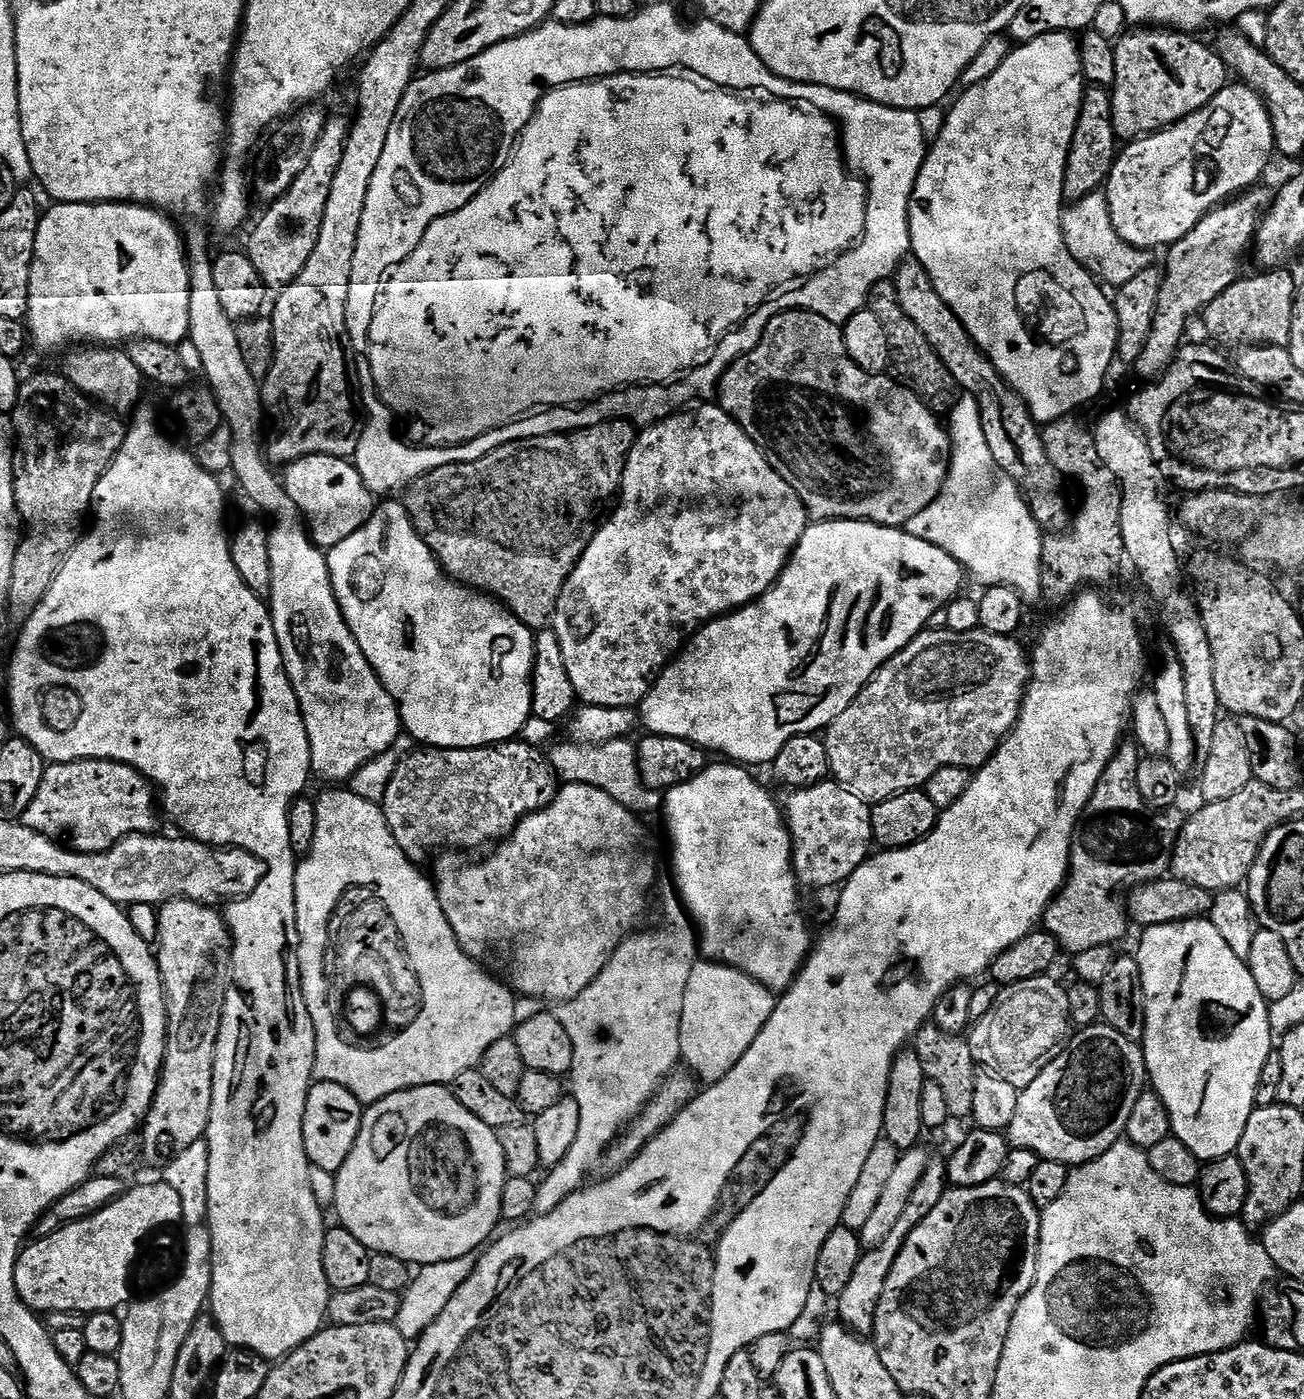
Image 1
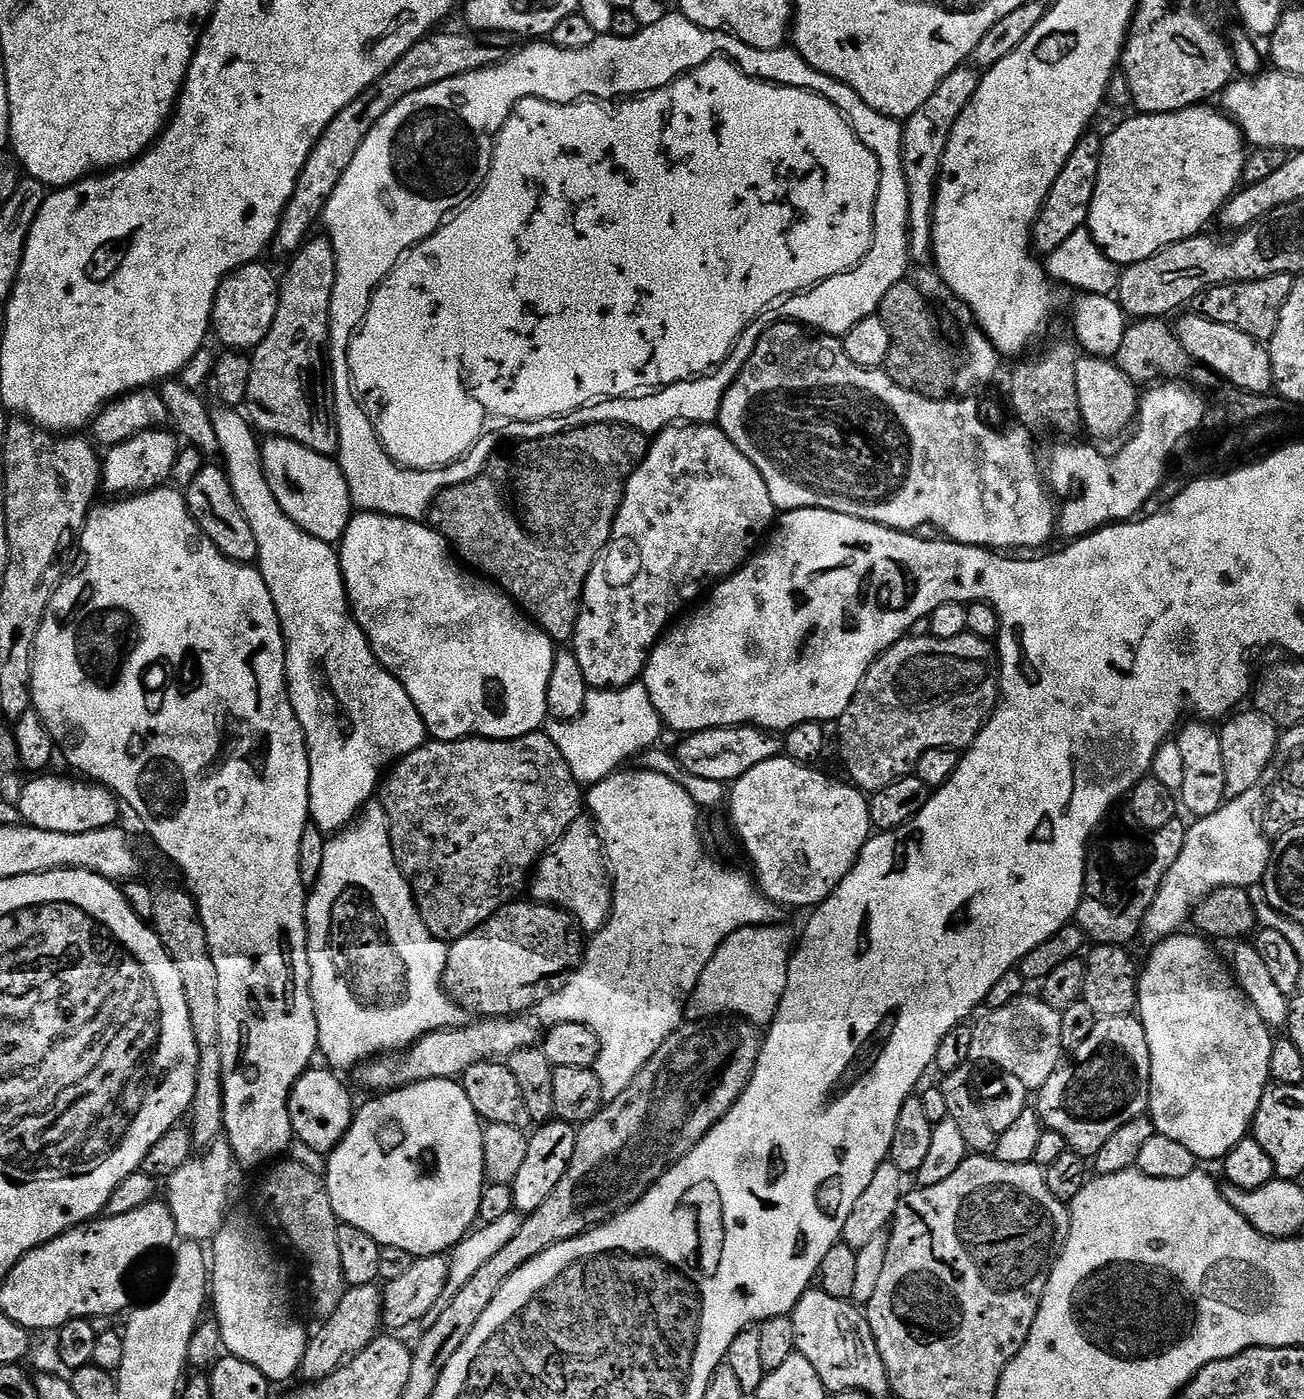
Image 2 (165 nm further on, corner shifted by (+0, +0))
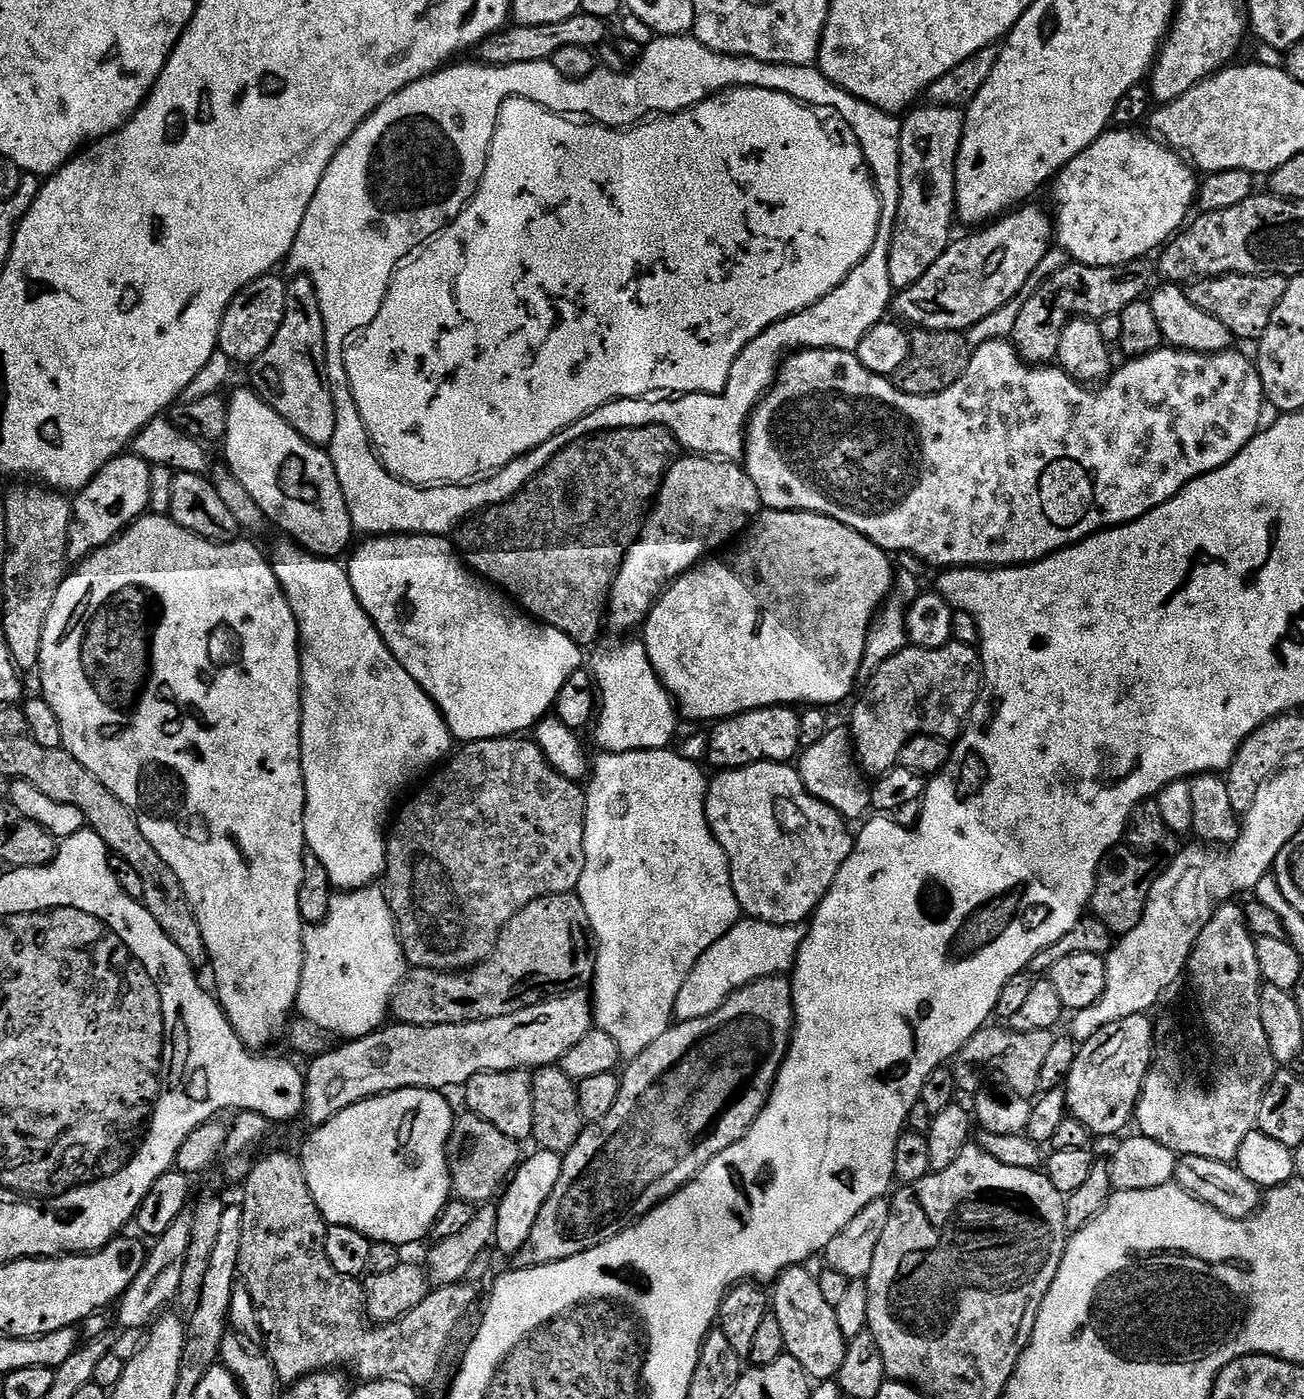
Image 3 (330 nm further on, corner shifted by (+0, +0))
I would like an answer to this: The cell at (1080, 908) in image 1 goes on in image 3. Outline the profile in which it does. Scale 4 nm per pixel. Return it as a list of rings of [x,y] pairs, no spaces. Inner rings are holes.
[[[1117,846],[1104,855],[1104,861],[1096,868],[1096,885],[1090,908],[1113,934],[1134,930],[1134,926],[1142,922],[1150,890],[1156,881],[1153,864],[1148,862],[1149,856],[1140,856],[1127,846]]]

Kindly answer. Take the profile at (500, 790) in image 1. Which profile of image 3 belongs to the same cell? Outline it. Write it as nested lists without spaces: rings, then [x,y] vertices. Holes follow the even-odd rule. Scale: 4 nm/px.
[[[532,738],[473,740],[465,743],[463,746],[457,747],[447,757],[446,763],[436,774],[437,776],[404,809],[402,809],[403,807],[399,809],[399,812],[401,811],[400,817],[398,817],[398,812],[390,831],[387,833],[388,866],[384,869],[382,887],[386,902],[399,927],[399,938],[407,963],[412,968],[459,972],[473,968],[475,964],[480,964],[495,950],[502,930],[510,922],[510,918],[514,918],[514,914],[518,914],[518,910],[522,910],[530,902],[543,896],[566,894],[567,892],[575,893],[579,889],[580,879],[584,869],[588,866],[586,850],[584,849],[586,792],[577,781],[560,774],[544,757],[544,751],[536,745],[535,739]]]

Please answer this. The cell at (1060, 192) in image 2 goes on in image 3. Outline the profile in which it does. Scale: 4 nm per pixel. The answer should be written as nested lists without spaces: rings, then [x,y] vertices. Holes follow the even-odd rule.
[[[1036,202],[1025,203],[1023,206],[1017,207],[1015,210],[999,217],[995,222],[989,223],[987,226],[981,227],[979,230],[973,232],[976,232],[973,236],[964,236],[961,240],[960,237],[953,239],[948,249],[942,254],[942,258],[938,258],[938,262],[934,262],[934,266],[930,266],[930,270],[926,270],[926,274],[922,274],[922,278],[918,278],[918,282],[914,282],[914,286],[899,289],[899,291],[895,293],[890,308],[893,313],[897,312],[897,314],[901,316],[899,319],[903,321],[905,325],[913,324],[911,327],[916,330],[925,328],[926,330],[946,330],[947,332],[967,333],[970,328],[977,326],[978,322],[981,322],[982,319],[989,317],[990,314],[1000,310],[1014,299],[1022,288],[1026,286],[1026,282],[1029,281],[1031,274],[1037,269],[1042,258],[1045,258],[1047,252],[1054,248],[1053,213],[1049,211],[1049,209],[1047,212],[1046,209],[1039,208]]]

